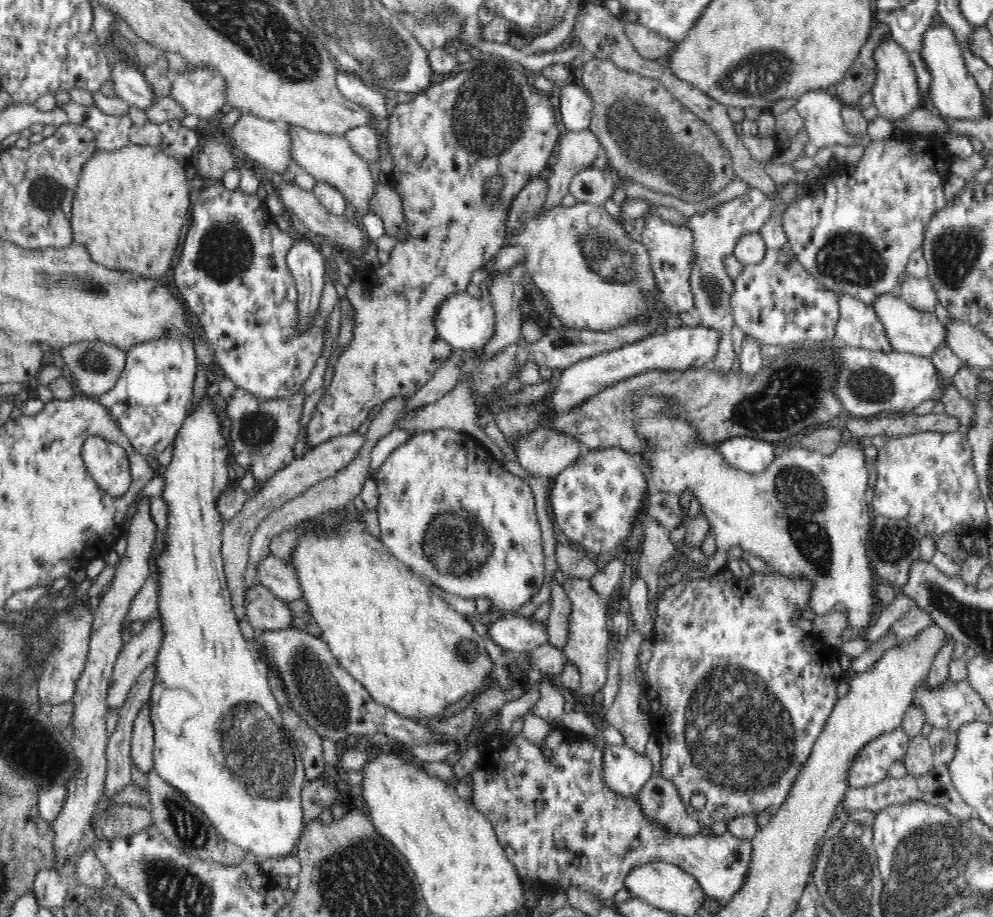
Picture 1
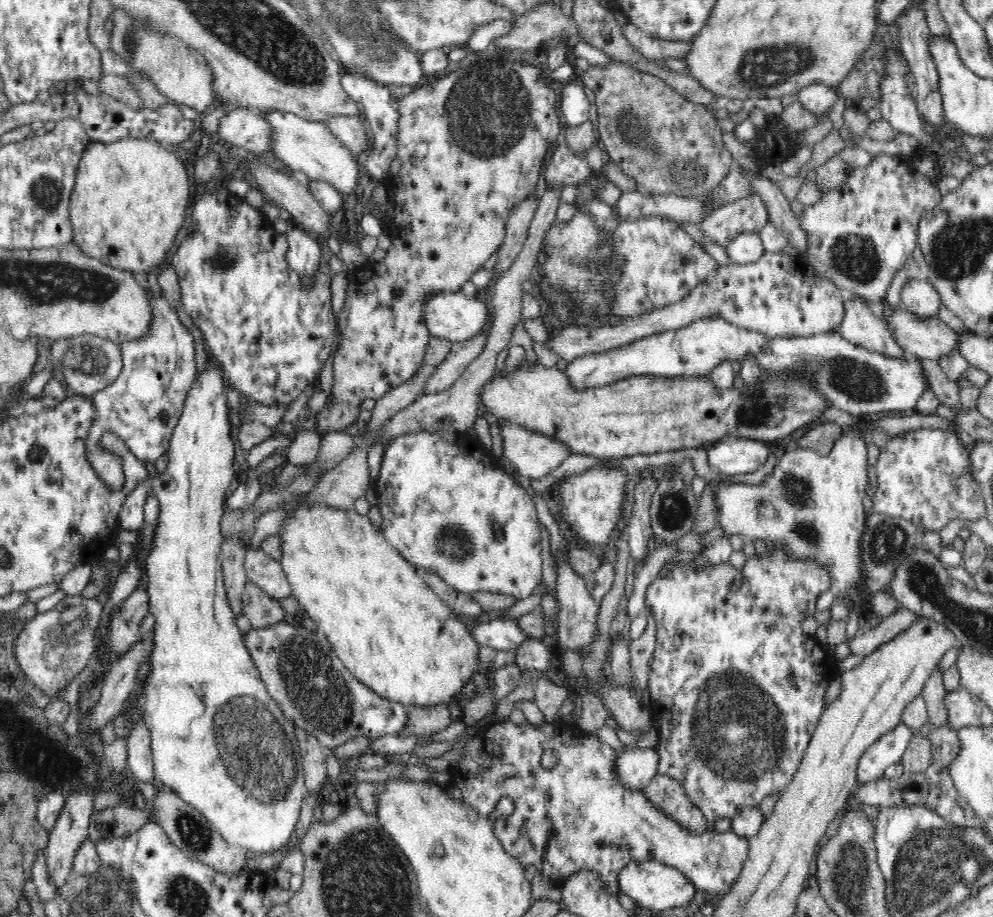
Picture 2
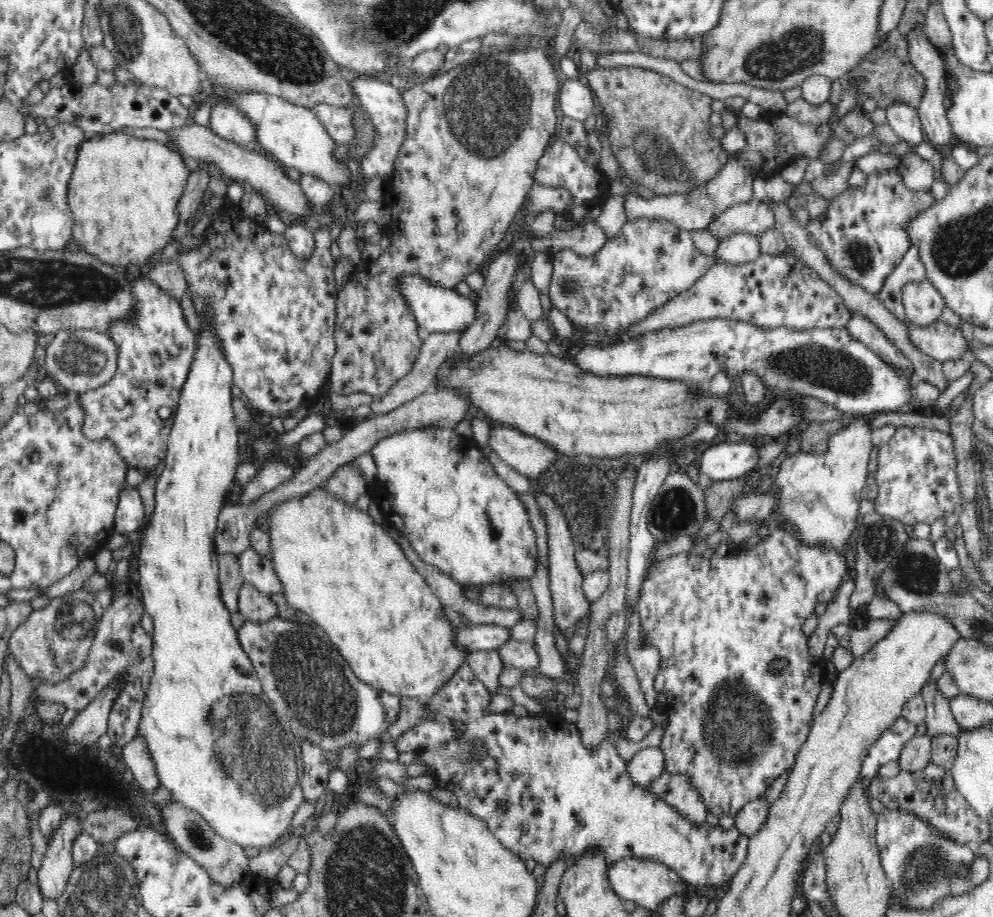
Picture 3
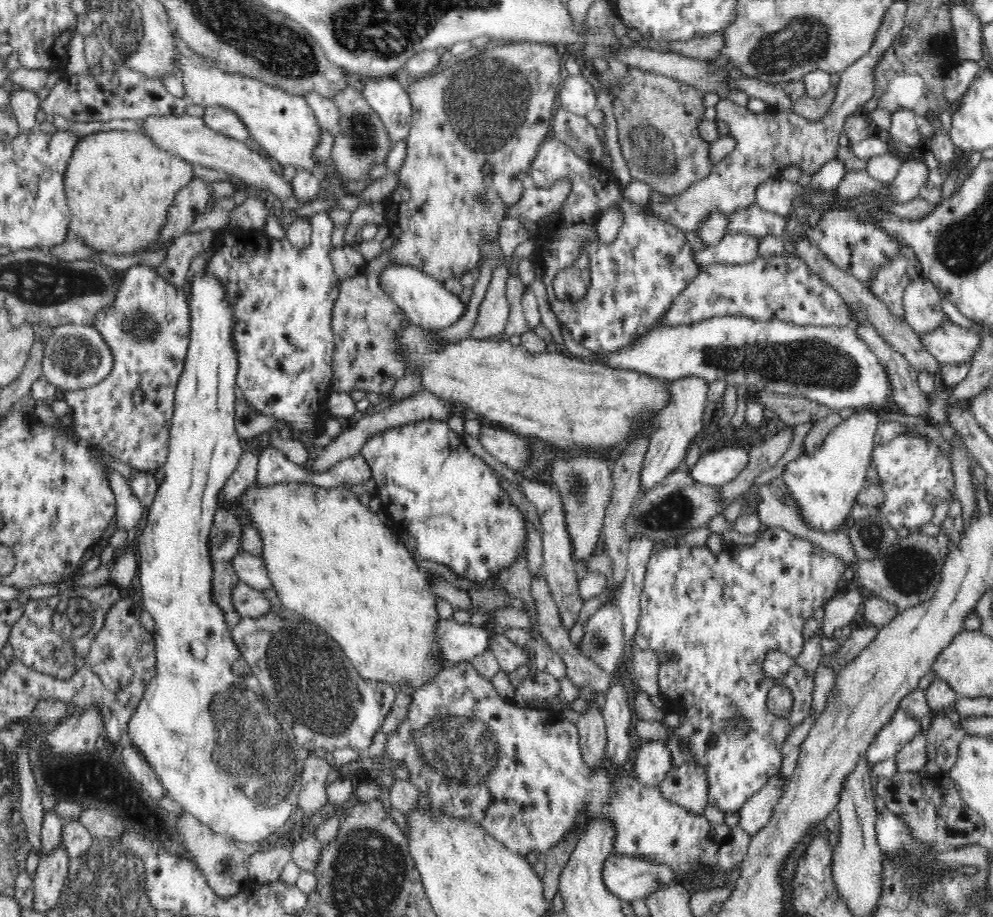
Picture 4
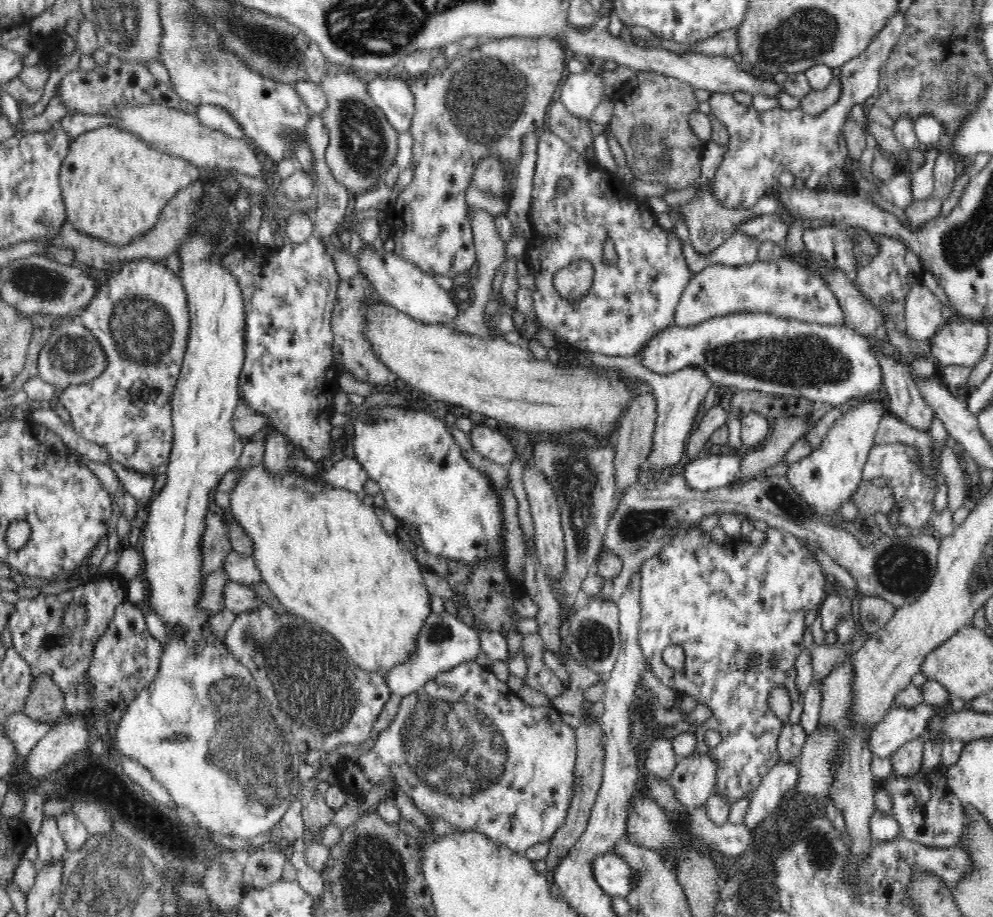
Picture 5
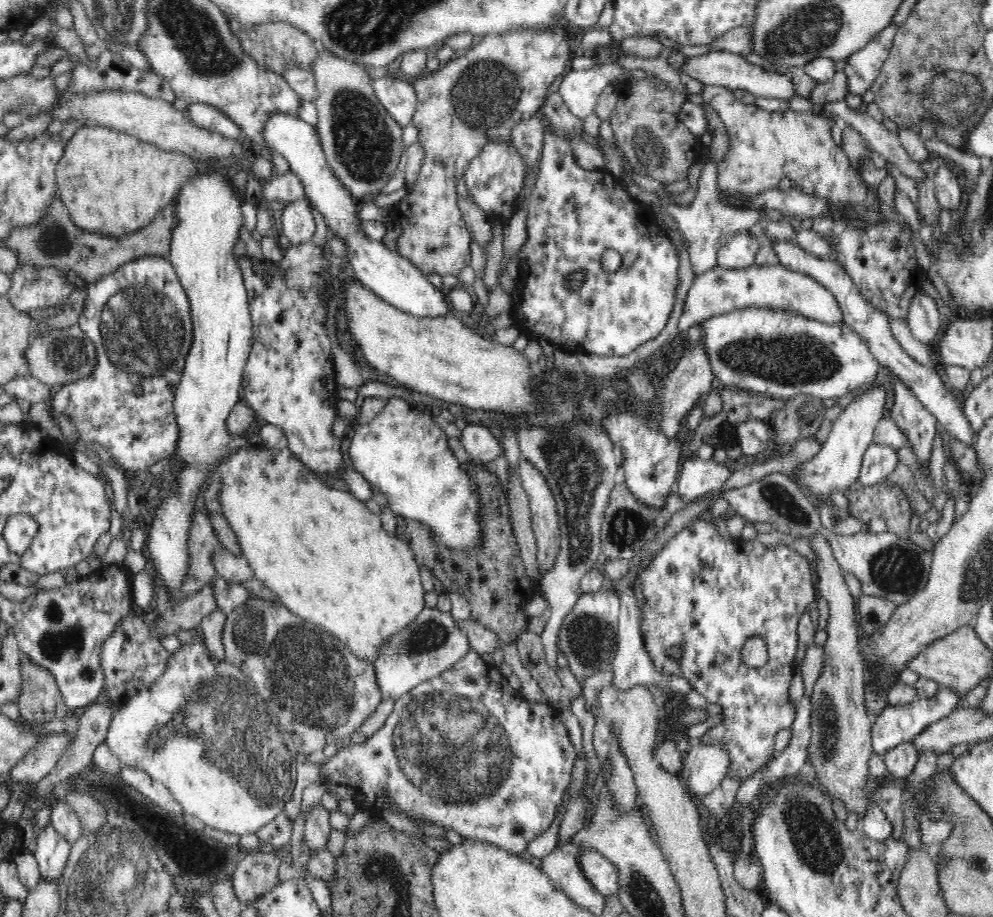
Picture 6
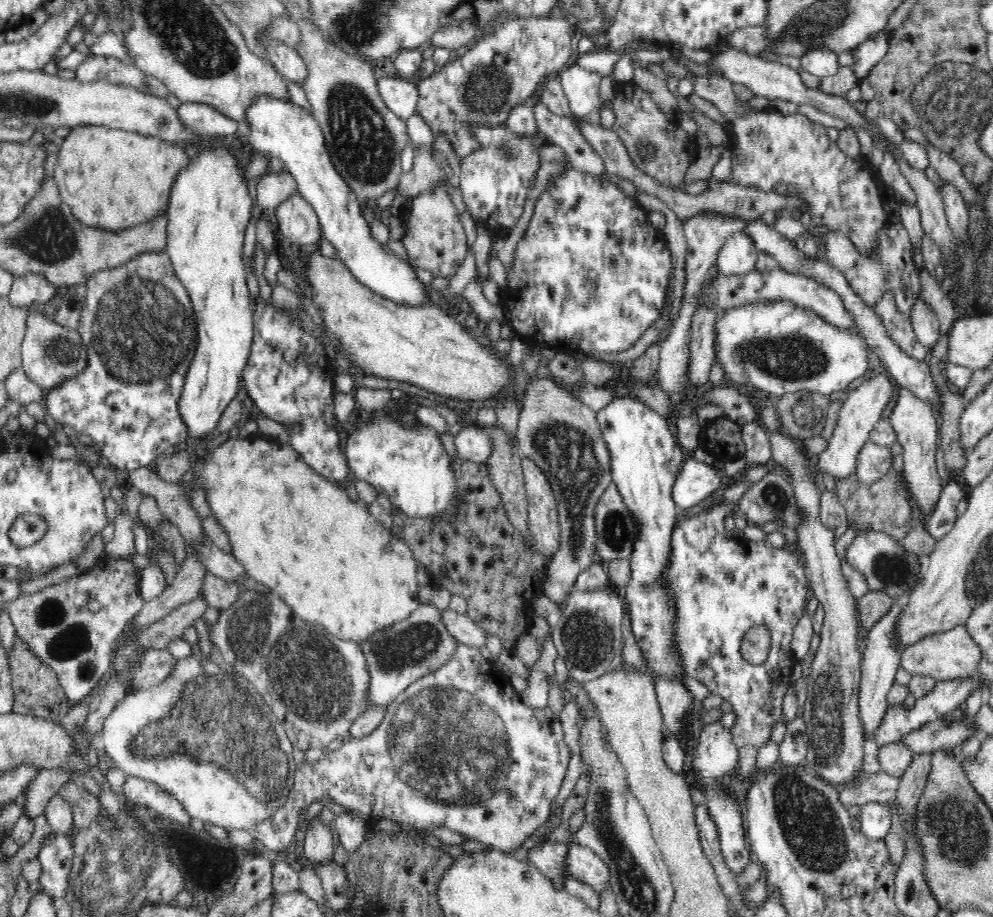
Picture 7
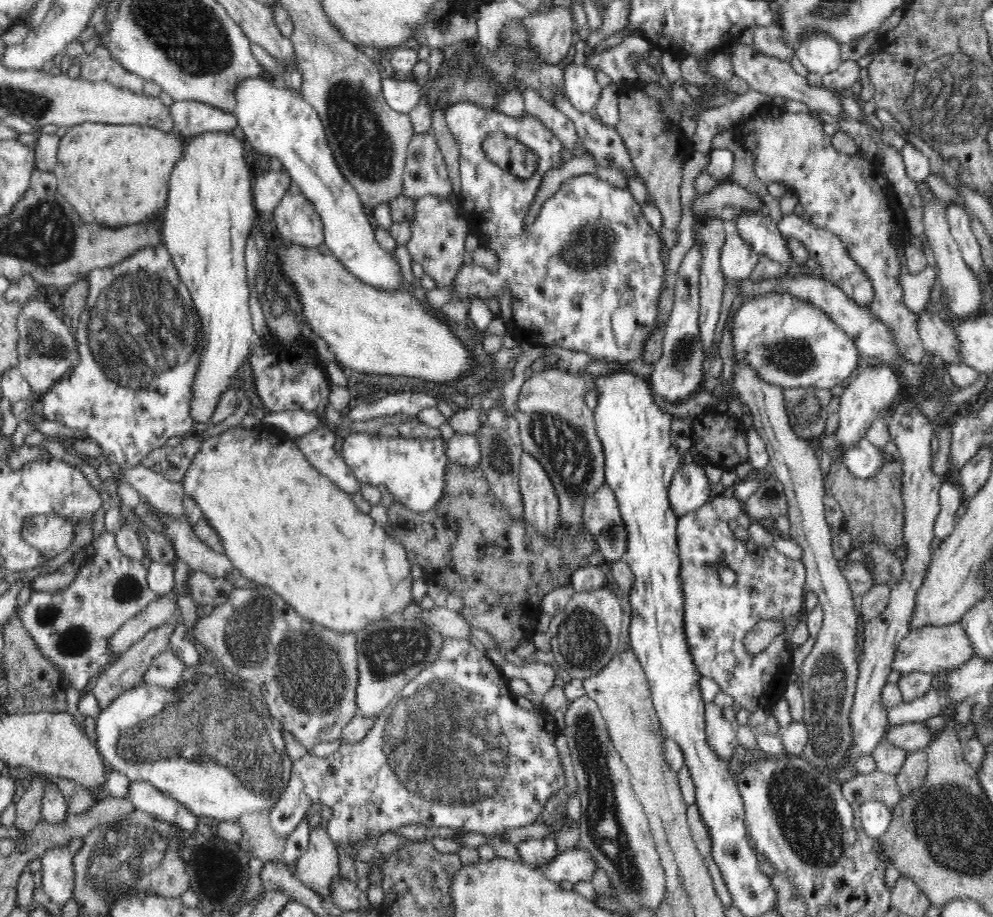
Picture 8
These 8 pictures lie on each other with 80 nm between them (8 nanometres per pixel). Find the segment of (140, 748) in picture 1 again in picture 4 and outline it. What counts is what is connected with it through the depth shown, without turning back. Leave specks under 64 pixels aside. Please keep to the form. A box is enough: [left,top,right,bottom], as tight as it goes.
[120,747,168,800]

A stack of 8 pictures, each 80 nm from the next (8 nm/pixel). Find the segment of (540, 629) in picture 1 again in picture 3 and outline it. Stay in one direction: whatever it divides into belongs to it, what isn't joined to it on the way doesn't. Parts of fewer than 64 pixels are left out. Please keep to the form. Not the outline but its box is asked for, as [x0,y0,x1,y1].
[451,624,511,654]

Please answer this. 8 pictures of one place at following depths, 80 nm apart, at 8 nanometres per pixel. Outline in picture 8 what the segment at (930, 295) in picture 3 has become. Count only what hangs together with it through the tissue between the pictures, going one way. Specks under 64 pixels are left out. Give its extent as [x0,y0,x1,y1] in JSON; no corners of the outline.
[917,308,963,363]

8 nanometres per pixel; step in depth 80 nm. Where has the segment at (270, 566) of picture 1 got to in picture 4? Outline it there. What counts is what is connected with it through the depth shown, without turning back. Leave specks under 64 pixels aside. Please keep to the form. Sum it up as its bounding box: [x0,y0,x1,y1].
[231,550,273,591]

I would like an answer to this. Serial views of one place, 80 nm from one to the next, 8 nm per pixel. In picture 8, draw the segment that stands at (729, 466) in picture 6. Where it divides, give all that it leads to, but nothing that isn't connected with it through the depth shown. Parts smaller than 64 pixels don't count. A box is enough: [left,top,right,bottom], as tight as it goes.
[669,461,711,517]

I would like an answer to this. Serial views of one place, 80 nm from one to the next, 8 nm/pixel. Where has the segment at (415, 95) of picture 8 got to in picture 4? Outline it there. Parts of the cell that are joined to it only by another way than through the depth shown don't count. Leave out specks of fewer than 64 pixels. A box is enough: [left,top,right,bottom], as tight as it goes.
[361,76,412,142]

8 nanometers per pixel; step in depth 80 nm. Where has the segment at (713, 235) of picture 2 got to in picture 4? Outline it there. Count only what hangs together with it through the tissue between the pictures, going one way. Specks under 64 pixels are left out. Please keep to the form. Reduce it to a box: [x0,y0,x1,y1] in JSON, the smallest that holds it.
[728,206,786,240]

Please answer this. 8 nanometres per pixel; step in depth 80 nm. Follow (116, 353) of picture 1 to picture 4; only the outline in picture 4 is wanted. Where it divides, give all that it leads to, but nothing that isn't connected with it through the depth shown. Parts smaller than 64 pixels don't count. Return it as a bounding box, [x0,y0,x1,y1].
[42,325,112,391]

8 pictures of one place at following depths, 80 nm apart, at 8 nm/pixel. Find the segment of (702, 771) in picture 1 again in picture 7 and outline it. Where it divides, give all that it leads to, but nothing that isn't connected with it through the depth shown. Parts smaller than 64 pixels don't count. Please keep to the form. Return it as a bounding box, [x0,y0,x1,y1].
[664,506,809,751]

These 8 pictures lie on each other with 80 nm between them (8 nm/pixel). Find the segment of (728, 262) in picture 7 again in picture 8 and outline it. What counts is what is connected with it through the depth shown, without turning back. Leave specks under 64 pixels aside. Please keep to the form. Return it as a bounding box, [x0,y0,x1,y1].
[720,229,761,279]

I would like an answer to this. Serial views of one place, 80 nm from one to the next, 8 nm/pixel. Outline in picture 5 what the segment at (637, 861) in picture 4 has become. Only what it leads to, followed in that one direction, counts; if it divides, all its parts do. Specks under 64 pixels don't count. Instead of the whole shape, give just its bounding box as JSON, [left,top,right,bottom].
[591,852,633,896]

